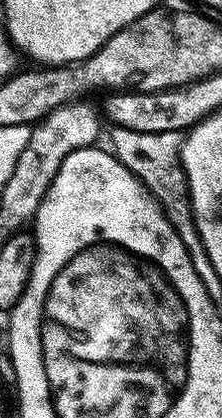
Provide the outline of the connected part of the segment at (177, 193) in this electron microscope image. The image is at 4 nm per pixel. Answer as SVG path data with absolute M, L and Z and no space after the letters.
M114 129L112 152L128 171L132 171L150 188L151 193L161 202L162 208L170 214L170 221L179 233L191 232L194 224L194 212L190 206L190 194L186 185L186 172L182 166L181 133L141 133L127 129Z

